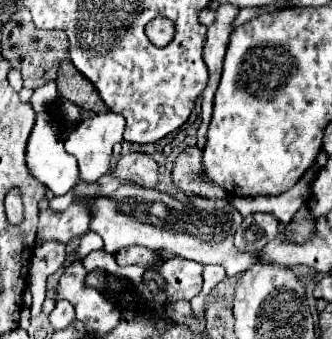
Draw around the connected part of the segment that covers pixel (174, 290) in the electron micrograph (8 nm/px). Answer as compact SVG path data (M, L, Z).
M170 257L160 265L158 273L166 279L164 293L168 301L178 301L178 299L190 301L202 289L202 265L200 263L192 263L182 257Z

